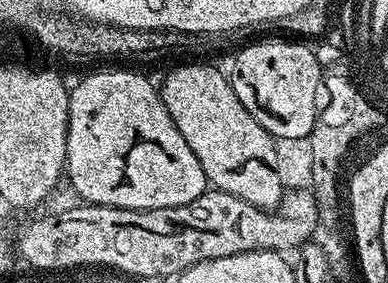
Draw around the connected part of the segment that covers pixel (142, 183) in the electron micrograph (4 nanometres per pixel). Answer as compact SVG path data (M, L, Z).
M129 69L93 73L69 89L65 173L82 202L120 209L183 207L207 191L203 167L175 127L158 86Z

